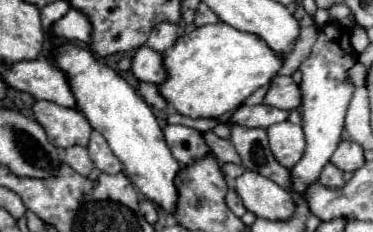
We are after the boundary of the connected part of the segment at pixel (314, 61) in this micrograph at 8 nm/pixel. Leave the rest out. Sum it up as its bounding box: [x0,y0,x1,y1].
[291,24,355,194]

